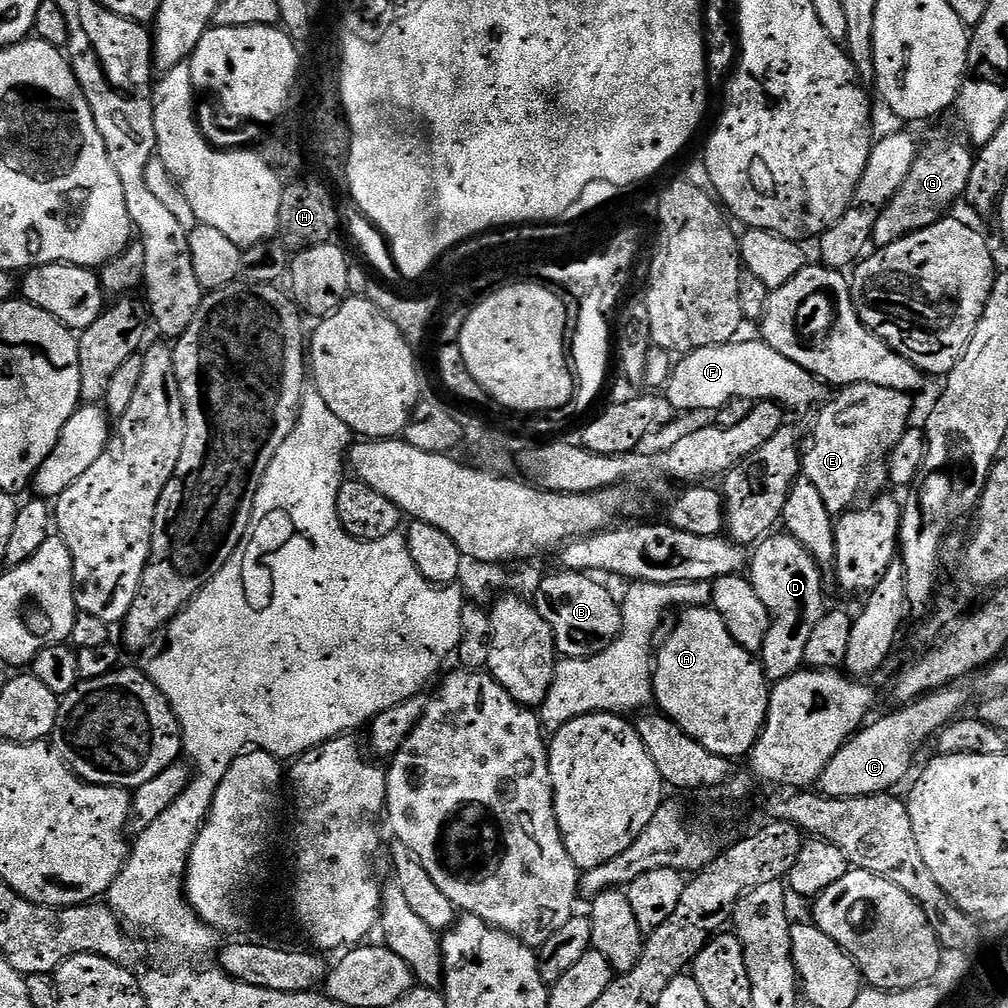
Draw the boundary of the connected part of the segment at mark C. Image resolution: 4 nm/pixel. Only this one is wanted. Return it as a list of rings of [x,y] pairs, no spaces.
[[[957,682],[937,692],[927,692],[909,704],[893,707],[893,712],[886,713],[881,720],[865,723],[840,747],[838,754],[826,762],[818,781],[819,791],[832,800],[891,793],[895,784],[907,778],[916,751],[965,711],[968,692],[964,686]]]

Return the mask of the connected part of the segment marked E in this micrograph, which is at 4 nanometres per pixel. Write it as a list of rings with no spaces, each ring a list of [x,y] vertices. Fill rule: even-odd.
[[[849,384],[837,392],[833,400],[819,405],[820,413],[799,445],[802,474],[814,484],[831,514],[849,511],[859,501],[864,480],[881,471],[888,453],[910,427],[913,400],[907,392],[873,384]]]

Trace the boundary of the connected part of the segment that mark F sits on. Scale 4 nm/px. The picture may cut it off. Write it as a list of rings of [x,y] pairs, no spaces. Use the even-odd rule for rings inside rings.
[[[737,338],[726,344],[706,346],[681,355],[677,359],[680,361],[677,362],[672,377],[668,380],[669,406],[677,408],[680,412],[696,412],[699,408],[715,410],[721,408],[733,396],[746,398],[753,402],[773,402],[788,410],[791,410],[791,408],[804,408],[807,404],[812,403],[815,405],[821,399],[821,381],[800,366],[798,362],[786,358],[786,354],[779,352],[771,343],[768,344],[768,342],[760,338],[755,339],[743,340],[743,338]]]

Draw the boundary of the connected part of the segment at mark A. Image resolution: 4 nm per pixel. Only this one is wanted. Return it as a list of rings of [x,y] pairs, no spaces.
[[[685,607],[681,612],[684,613],[673,626],[668,641],[661,648],[659,645],[654,656],[652,694],[655,707],[670,717],[687,736],[706,746],[706,750],[729,758],[747,757],[768,716],[770,681],[764,675],[764,666],[753,653],[730,638],[730,630],[726,630],[726,622],[722,622],[715,608]]]

